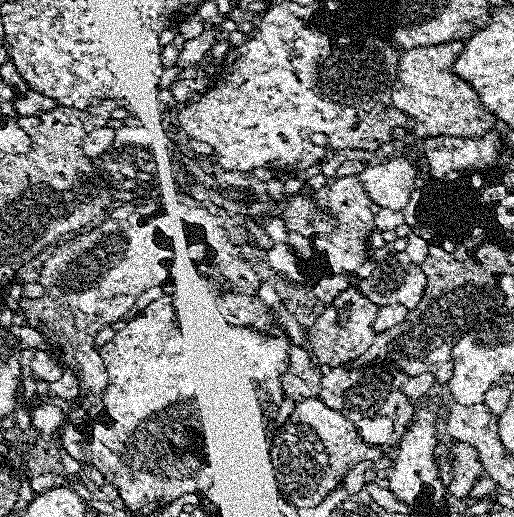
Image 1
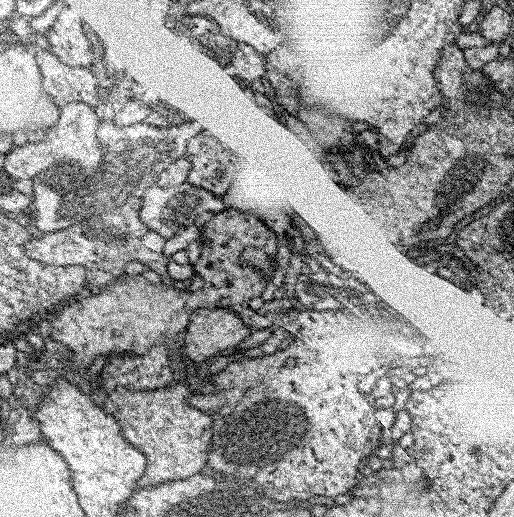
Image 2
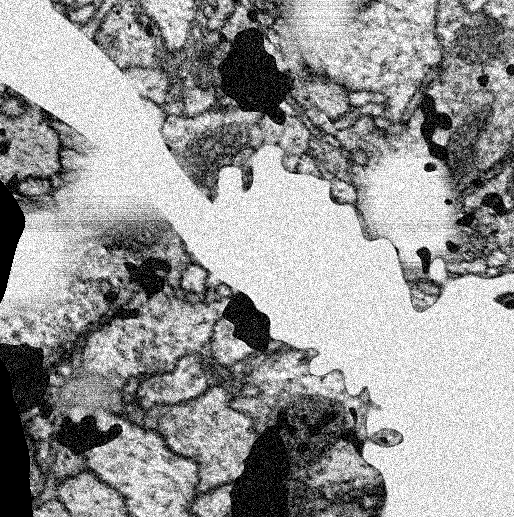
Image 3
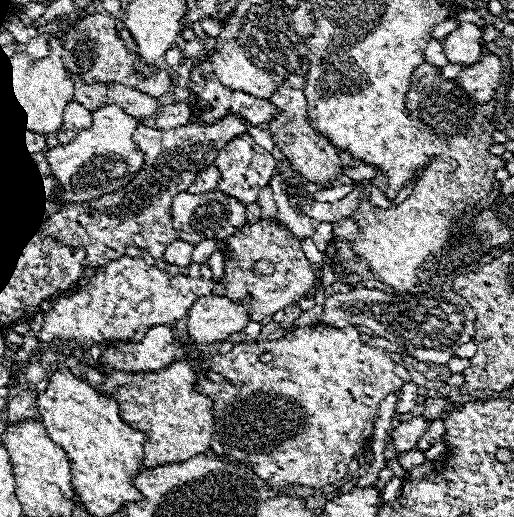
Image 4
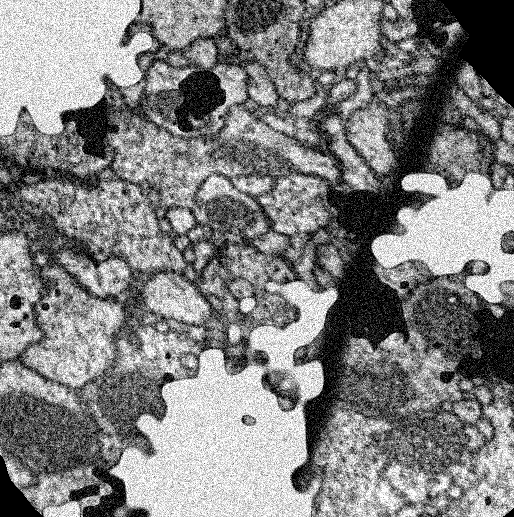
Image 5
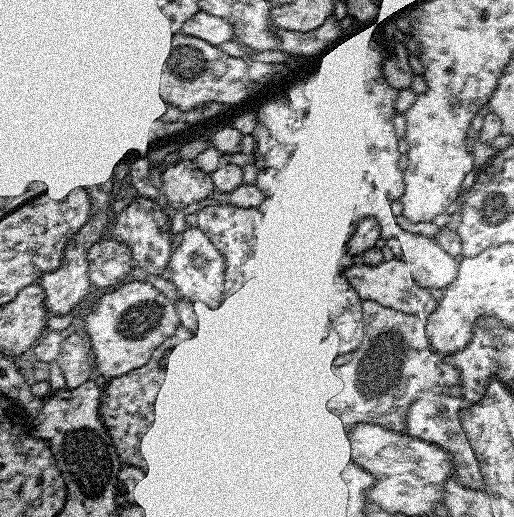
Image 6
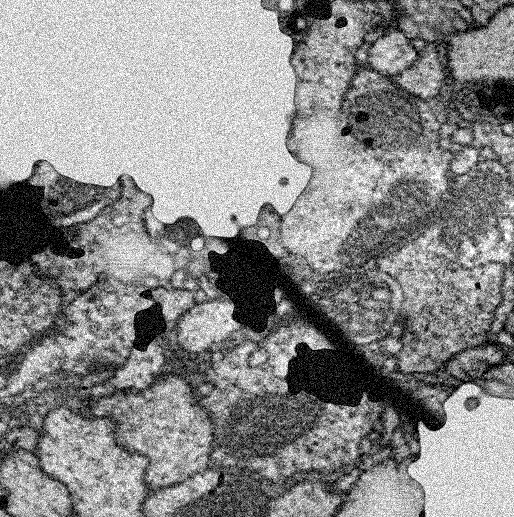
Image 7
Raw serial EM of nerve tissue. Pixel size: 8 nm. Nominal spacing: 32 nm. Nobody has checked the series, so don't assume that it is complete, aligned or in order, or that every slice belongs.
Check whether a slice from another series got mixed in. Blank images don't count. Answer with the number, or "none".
6

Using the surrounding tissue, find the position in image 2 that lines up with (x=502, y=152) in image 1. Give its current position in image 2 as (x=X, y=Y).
(x=95, y=375)

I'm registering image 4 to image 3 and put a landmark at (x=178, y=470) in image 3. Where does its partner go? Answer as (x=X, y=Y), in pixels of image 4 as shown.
(x=125, y=443)

